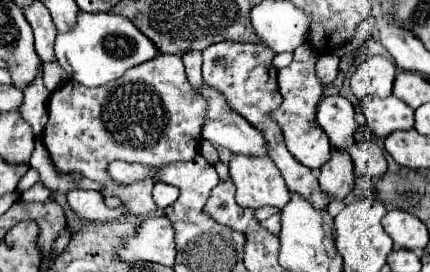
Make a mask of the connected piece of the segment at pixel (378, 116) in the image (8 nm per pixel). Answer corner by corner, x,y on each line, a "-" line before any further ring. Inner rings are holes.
367,96
363,100
363,114
367,118
367,126
379,138
385,138
395,130
413,128
413,108
409,108
403,100
395,96
389,98

